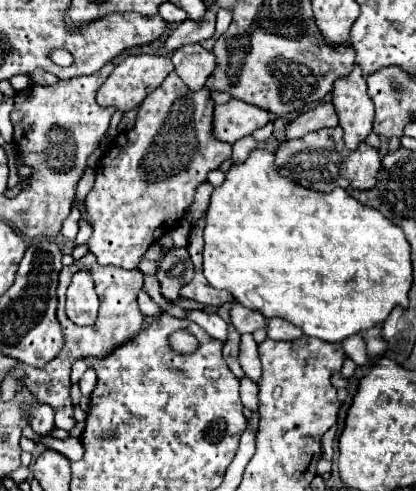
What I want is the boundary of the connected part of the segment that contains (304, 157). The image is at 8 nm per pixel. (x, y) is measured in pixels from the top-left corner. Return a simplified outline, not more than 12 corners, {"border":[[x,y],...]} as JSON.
{"border":[[324,128],[276,150],[280,174],[320,192],[368,190],[380,150]]}

